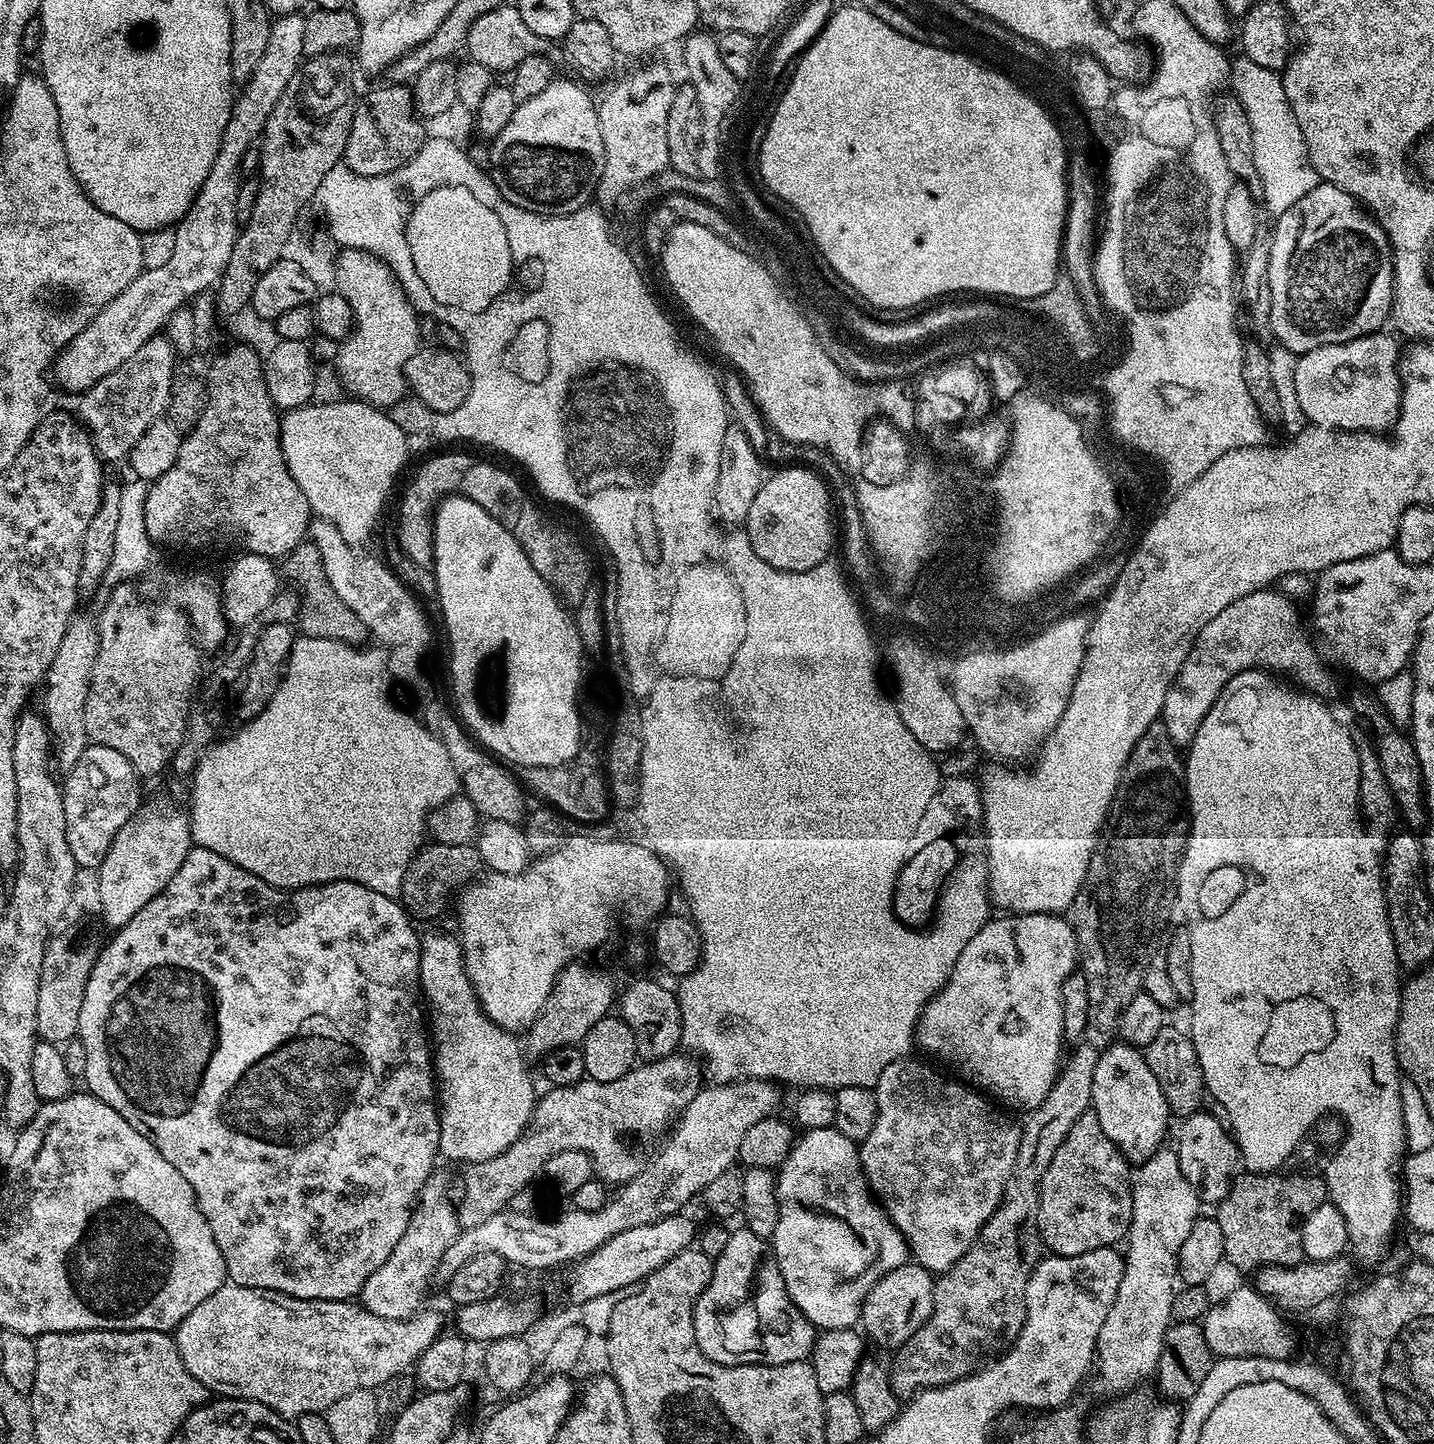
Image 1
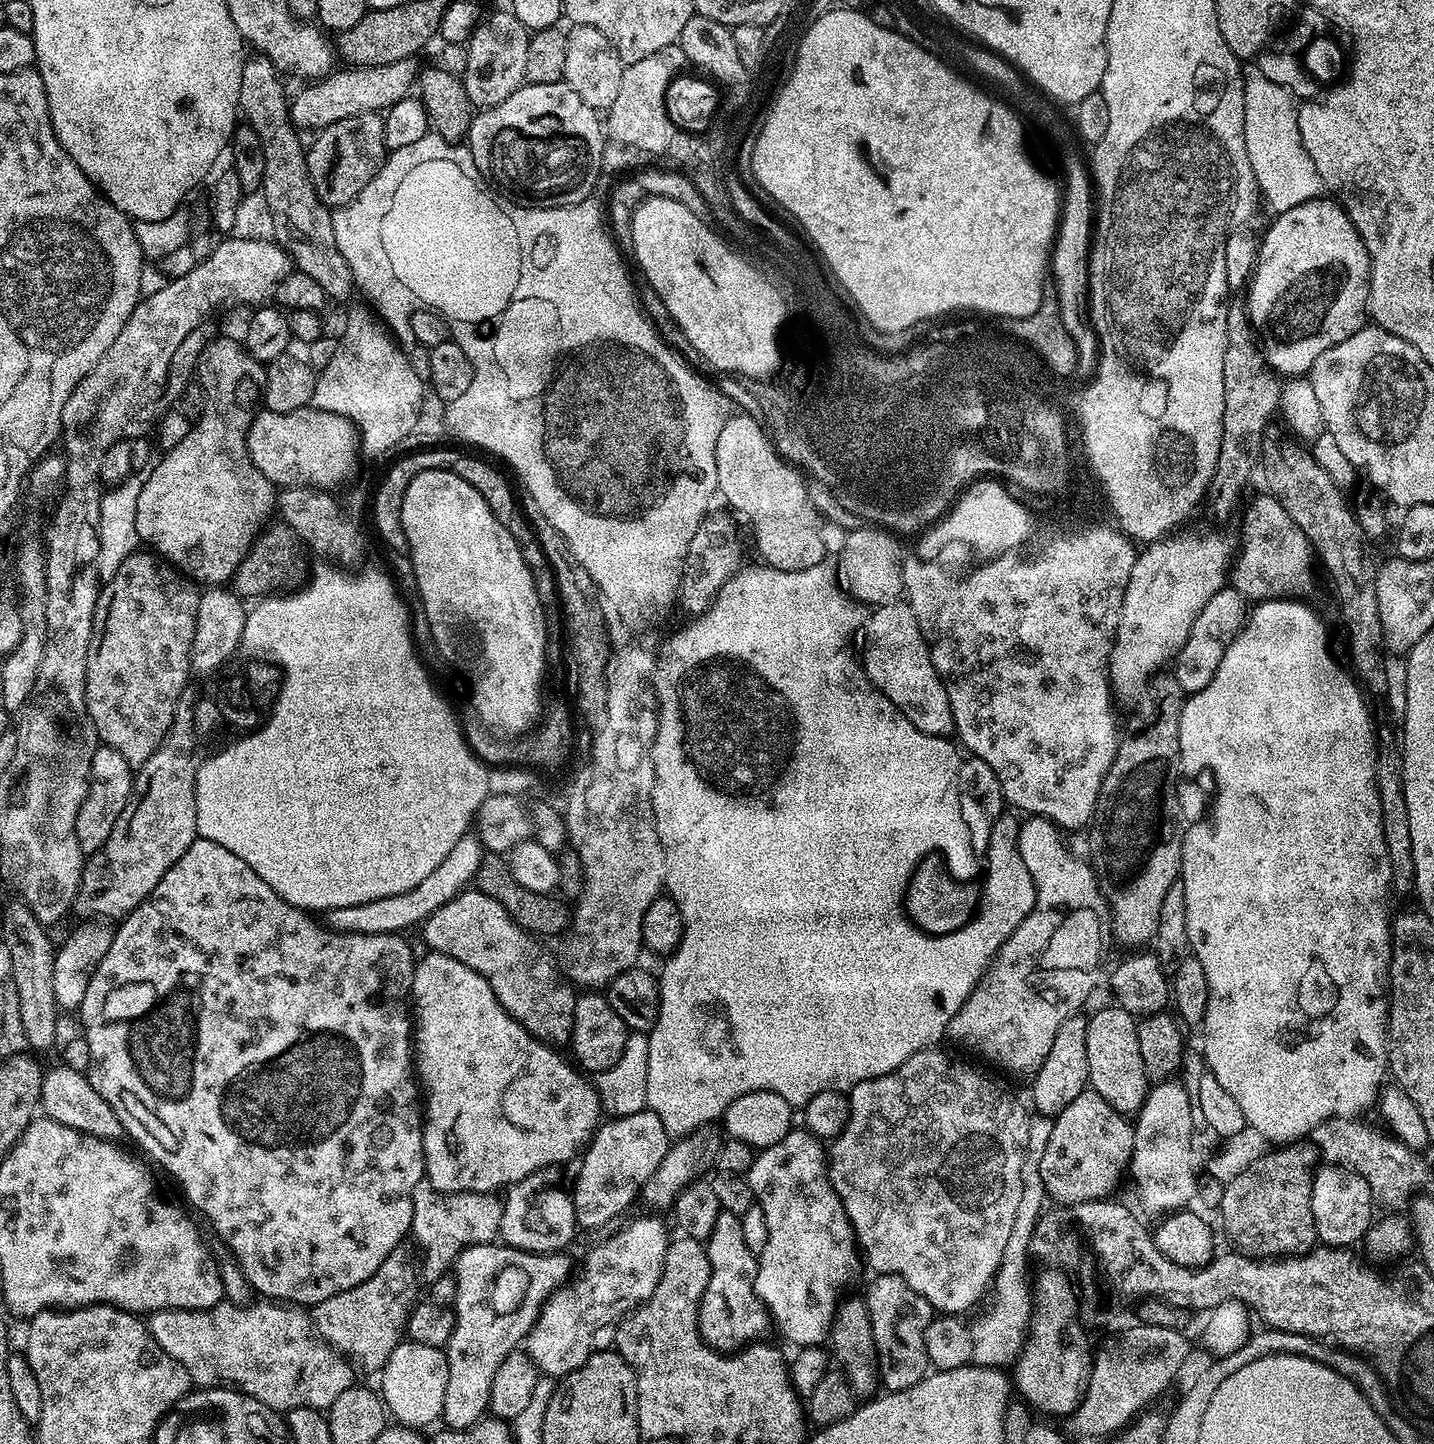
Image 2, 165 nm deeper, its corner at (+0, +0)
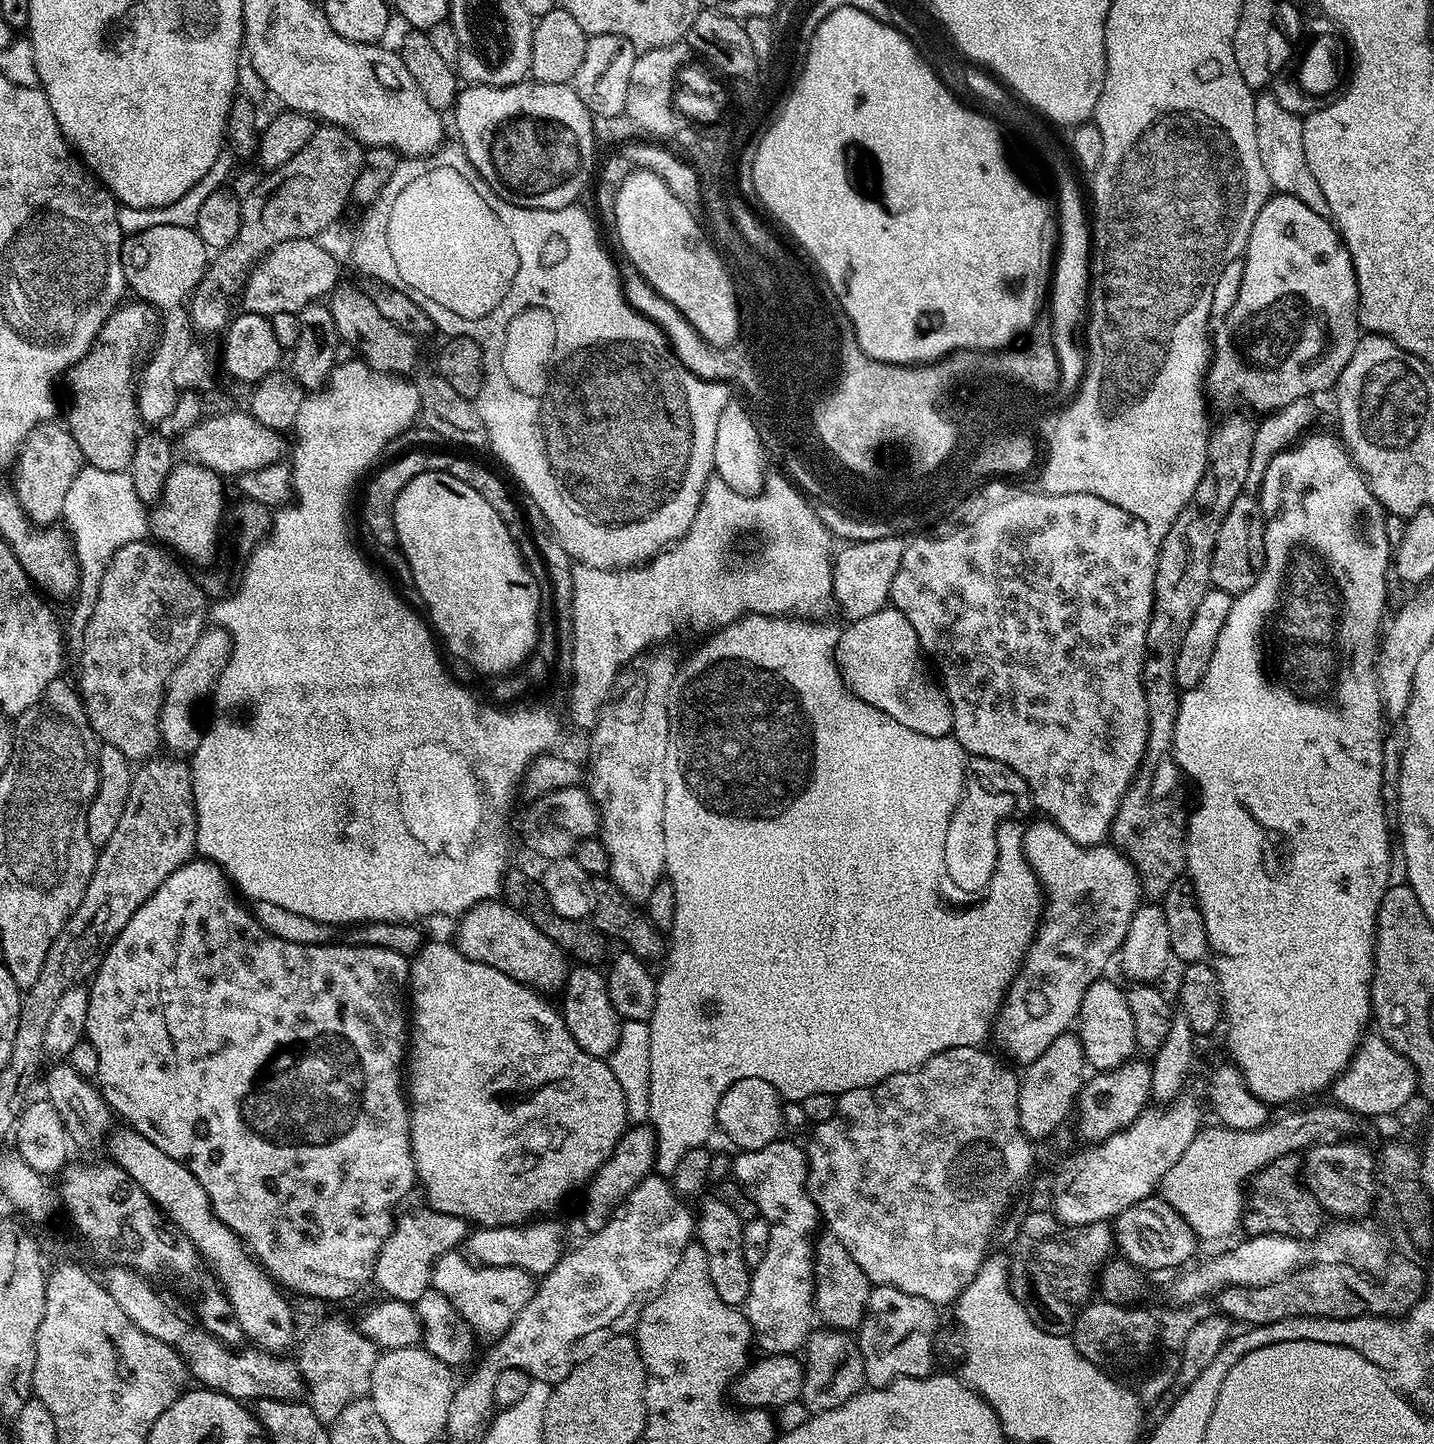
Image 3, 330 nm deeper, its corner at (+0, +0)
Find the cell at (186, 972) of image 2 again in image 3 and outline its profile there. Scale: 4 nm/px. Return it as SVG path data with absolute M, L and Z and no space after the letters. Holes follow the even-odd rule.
M193 858L183 864L158 890L153 893L145 904L138 909L124 929L117 934L115 940L108 944L103 953L98 967L94 972L94 979L88 988L88 1013L86 1014L86 1038L98 1052L98 1070L94 1080L100 1092L104 1095L104 1101L112 1109L117 1117L124 1119L127 1127L133 1128L138 1134L142 1134L158 1150L162 1150L170 1158L174 1158L179 1164L184 1164L198 1178L202 1190L212 1203L212 1211L235 1236L244 1241L247 1251L258 1261L261 1268L276 1281L281 1289L289 1293L297 1292L300 1296L313 1296L316 1300L344 1300L352 1296L364 1283L372 1280L372 1270L376 1265L376 1256L388 1235L392 1233L394 1213L401 1200L417 1187L418 1177L416 1163L412 1157L412 1139L410 1138L410 1104L406 1099L406 1088L402 1083L402 1065L406 1060L406 985L409 983L408 969L410 960L404 952L394 950L382 950L374 946L362 946L361 944L349 944L347 942L329 942L318 945L296 945L294 942L283 941L267 933L258 923L253 913L243 908L236 901L237 893L223 870L211 860Z

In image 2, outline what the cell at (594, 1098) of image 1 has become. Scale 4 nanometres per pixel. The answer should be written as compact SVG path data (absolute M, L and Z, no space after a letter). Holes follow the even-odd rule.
M427 1179L420 1180L412 1195L411 1235L424 1246L423 1279L442 1278L465 1248L493 1243L500 1236L503 1208L503 1199L491 1192L440 1192Z

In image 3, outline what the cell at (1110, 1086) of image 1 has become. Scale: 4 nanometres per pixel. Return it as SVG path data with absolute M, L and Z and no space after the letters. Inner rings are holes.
M1108 979L1095 980L1086 990L1078 1017L1078 1035L1084 1047L1084 1059L1096 1070L1117 1068L1133 1059L1137 1051L1134 1018L1130 1018L1125 989Z

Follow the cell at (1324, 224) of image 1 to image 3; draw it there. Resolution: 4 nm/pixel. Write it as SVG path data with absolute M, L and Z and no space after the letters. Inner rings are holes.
M1273 194L1268 201L1258 210L1258 218L1254 218L1254 226L1250 230L1248 245L1244 248L1242 257L1244 261L1244 273L1242 274L1242 288L1238 290L1238 302L1234 302L1234 310L1222 318L1220 329L1214 332L1214 351L1210 356L1210 363L1206 373L1206 396L1209 401L1217 400L1220 404L1245 404L1253 413L1271 414L1287 404L1312 398L1315 392L1324 392L1335 385L1336 379L1342 374L1346 362L1356 349L1356 343L1360 341L1361 333L1358 331L1358 309L1360 307L1360 295L1356 285L1356 271L1352 265L1352 259L1348 253L1348 247L1340 239L1340 233L1328 216L1318 214L1293 196Z

